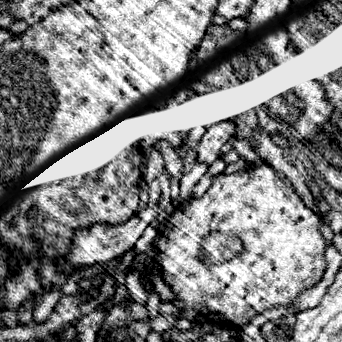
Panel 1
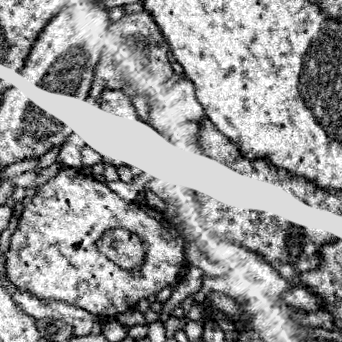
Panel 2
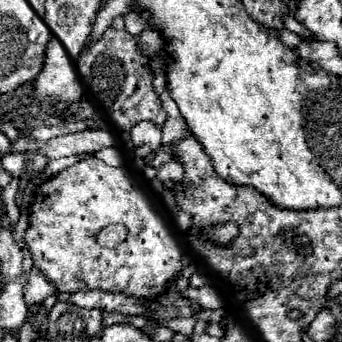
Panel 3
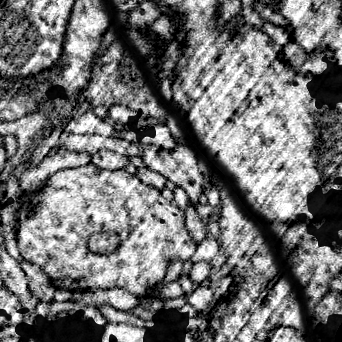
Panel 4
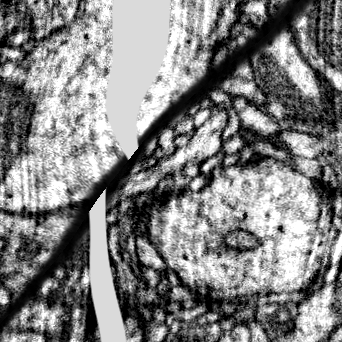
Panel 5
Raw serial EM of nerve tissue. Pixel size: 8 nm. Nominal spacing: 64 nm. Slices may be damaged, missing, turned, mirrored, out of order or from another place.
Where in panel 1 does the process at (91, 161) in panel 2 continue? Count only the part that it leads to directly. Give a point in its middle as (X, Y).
(243, 147)

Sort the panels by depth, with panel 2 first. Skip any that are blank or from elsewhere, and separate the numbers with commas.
2, 1, 5, 3, 4

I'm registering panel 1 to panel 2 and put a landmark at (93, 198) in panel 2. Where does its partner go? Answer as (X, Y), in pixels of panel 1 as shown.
(234, 191)

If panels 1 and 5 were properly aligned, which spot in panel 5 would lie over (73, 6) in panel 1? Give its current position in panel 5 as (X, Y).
(65, 21)

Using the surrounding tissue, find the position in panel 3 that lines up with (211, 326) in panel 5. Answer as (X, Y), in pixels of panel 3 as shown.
(148, 329)

